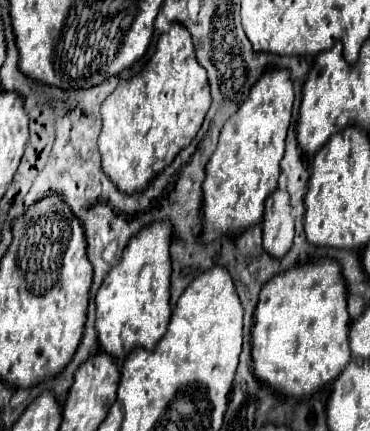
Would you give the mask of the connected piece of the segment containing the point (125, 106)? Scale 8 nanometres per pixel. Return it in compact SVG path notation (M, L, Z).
M174 22L168 34L164 34L164 38L158 40L158 48L148 66L138 76L122 82L102 104L102 130L98 144L104 174L124 194L142 192L166 166L172 164L176 154L194 140L208 108L210 108L210 88L206 80L206 70L194 60L194 46L190 32L186 32L182 24Z

